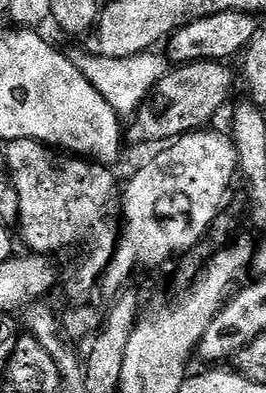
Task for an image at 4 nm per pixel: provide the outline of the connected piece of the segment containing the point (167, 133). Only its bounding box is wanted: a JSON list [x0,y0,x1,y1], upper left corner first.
[125,61,234,145]

